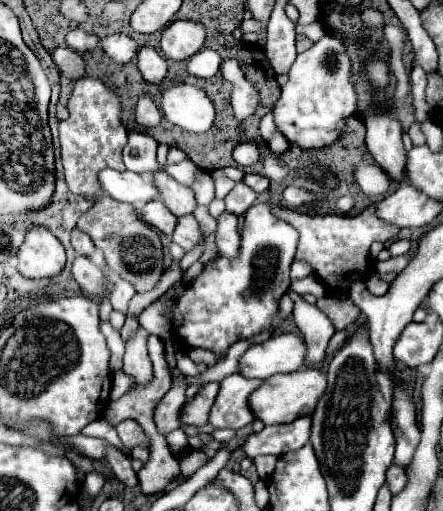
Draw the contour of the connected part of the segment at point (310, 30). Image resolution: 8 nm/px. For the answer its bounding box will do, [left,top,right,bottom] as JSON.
[296,21,324,43]

